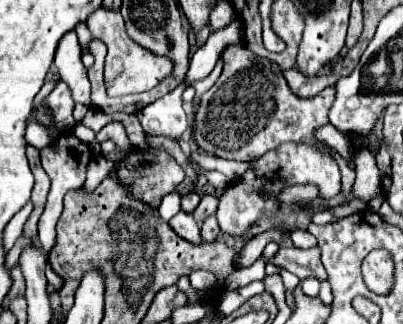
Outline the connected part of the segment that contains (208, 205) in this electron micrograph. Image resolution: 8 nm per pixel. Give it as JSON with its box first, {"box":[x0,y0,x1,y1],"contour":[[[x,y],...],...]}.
{"box":[192,195,218,225],"contour":[[[202,195],[202,201],[200,205],[194,209],[192,217],[198,221],[198,225],[208,217],[208,215],[214,215],[216,213],[216,207],[218,207],[218,197],[216,195]]]}

